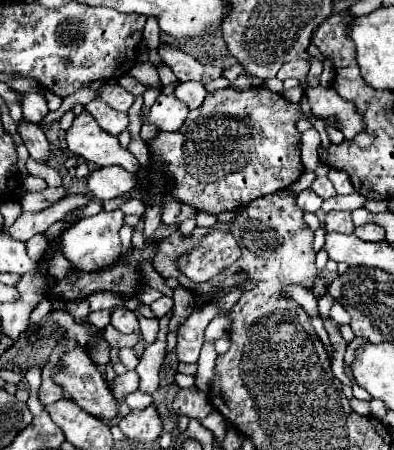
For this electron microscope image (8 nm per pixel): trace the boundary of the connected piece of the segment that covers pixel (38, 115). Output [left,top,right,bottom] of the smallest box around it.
[20,92,48,124]

